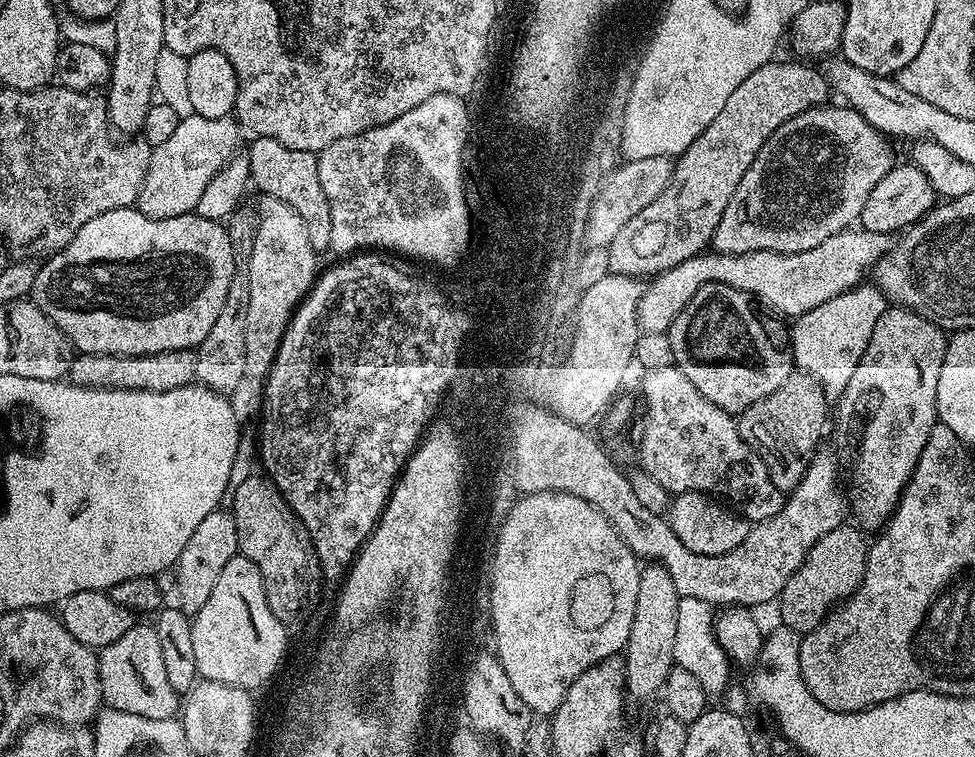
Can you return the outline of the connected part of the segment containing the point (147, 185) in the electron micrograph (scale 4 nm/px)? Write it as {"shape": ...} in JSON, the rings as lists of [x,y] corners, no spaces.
{"shape":[[[188,114],[181,119],[178,130],[166,138],[166,142],[155,145],[152,149],[150,167],[146,178],[140,187],[140,194],[136,198],[135,207],[140,209],[142,214],[157,220],[158,218],[174,218],[187,212],[195,212],[198,206],[198,198],[202,198],[202,190],[210,183],[210,178],[222,170],[233,159],[236,147],[240,144],[242,129],[232,116],[223,116],[215,120],[214,118],[202,118],[195,114]]]}

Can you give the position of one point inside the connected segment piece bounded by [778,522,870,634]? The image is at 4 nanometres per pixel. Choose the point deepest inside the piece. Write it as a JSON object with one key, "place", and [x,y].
{"place":[833,568]}

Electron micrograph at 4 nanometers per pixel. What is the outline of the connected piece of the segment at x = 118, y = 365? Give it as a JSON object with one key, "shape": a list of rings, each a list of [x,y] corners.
{"shape":[[[193,349],[170,350],[149,356],[111,356],[97,352],[85,352],[77,355],[68,368],[71,383],[83,388],[133,388],[165,392],[178,390],[193,383],[195,374],[196,353]]]}

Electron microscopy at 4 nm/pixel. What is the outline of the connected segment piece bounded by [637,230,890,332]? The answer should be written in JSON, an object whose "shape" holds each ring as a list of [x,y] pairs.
{"shape":[[[845,230],[826,238],[814,250],[801,252],[758,250],[750,254],[722,254],[705,250],[647,281],[637,304],[637,326],[640,332],[667,332],[674,318],[691,305],[694,294],[710,282],[734,286],[734,290],[753,296],[765,309],[784,318],[795,318],[856,288],[863,281],[860,279],[867,277],[888,253],[889,247],[885,233]]]}

